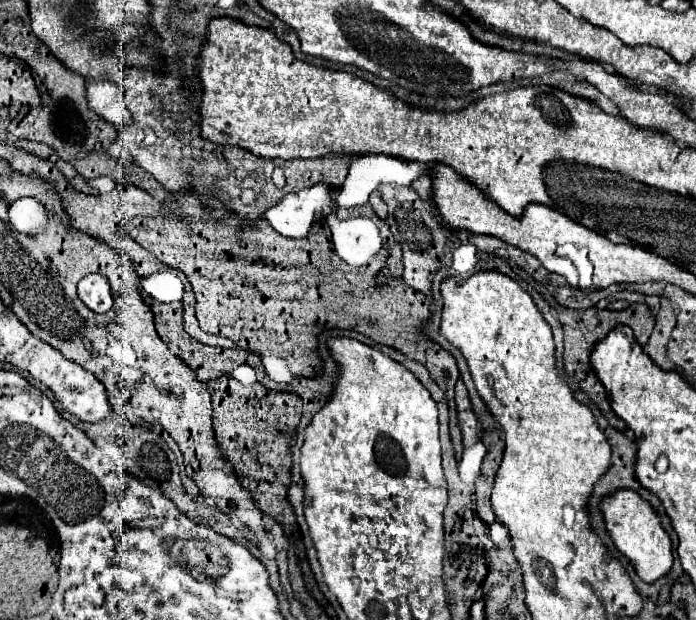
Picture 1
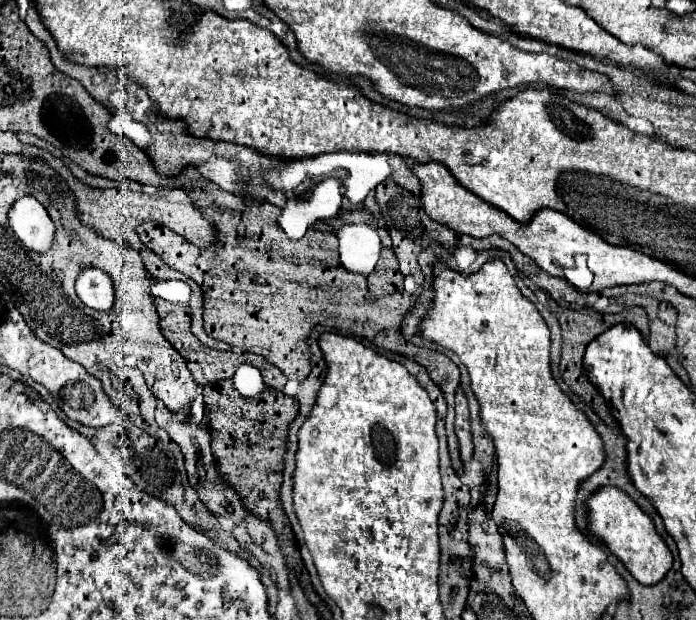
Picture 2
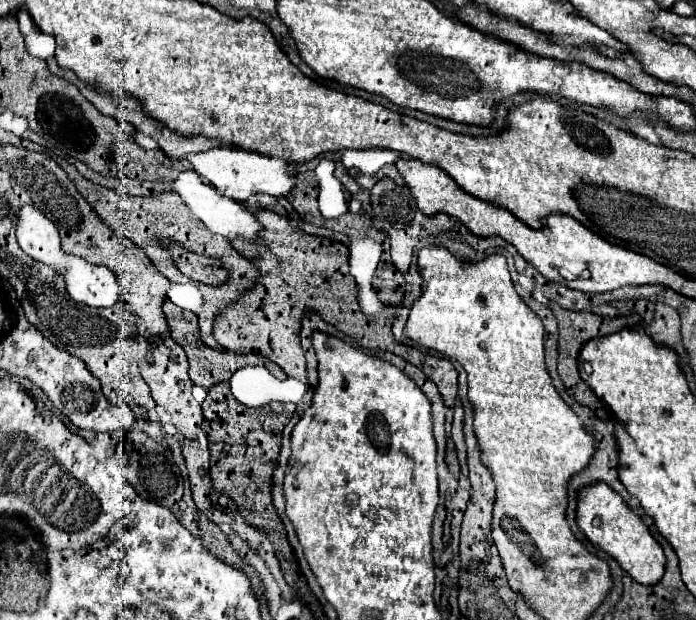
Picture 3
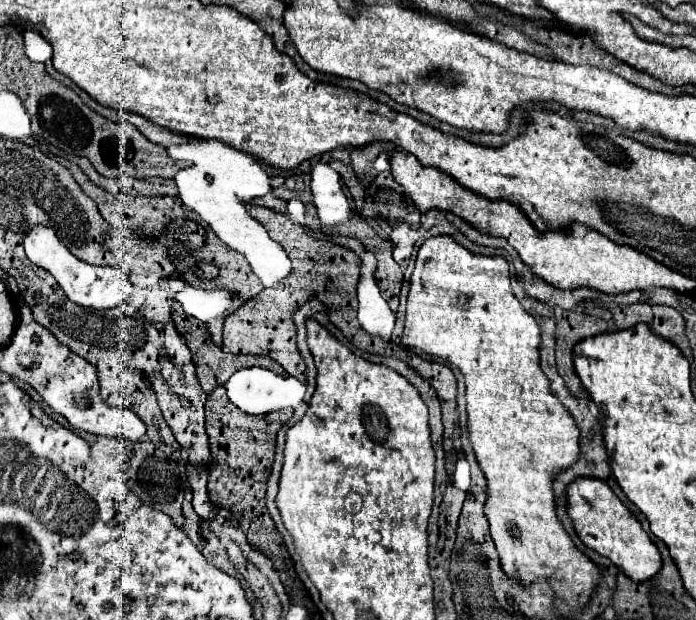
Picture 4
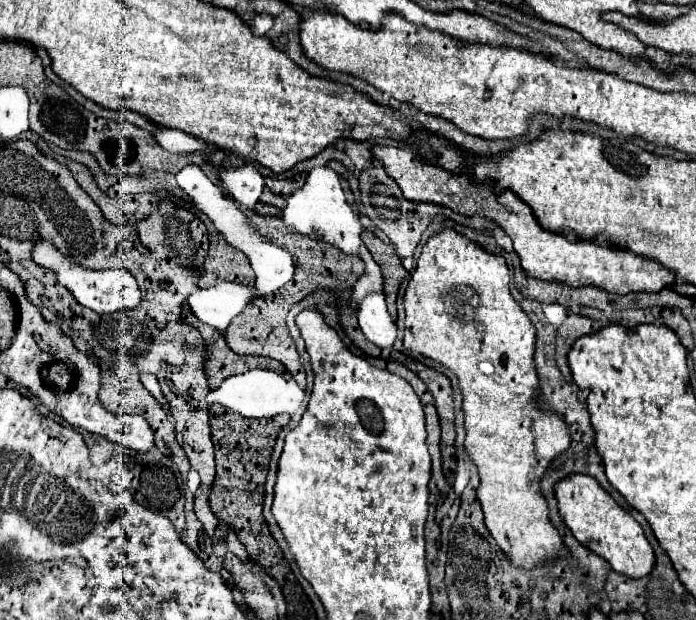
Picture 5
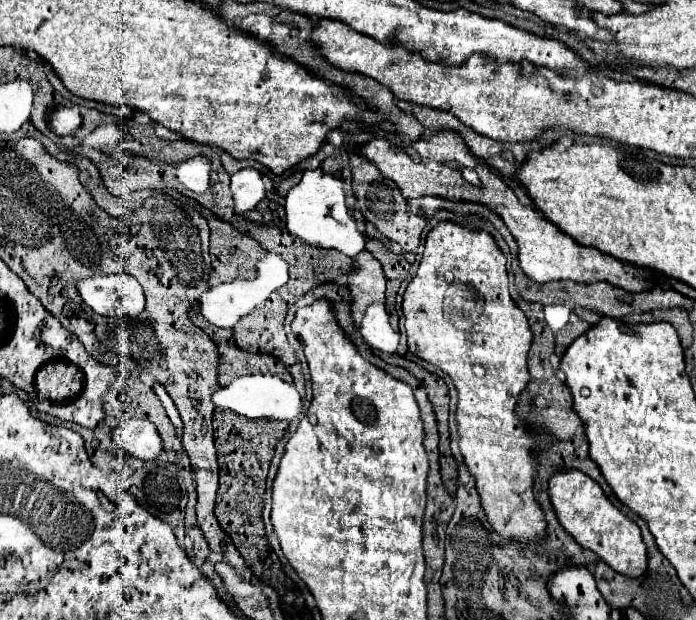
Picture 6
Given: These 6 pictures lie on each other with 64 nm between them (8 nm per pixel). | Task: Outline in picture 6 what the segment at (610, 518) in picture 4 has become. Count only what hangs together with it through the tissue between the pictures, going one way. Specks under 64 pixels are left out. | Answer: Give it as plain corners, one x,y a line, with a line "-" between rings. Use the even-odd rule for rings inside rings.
578,470
558,472
550,478
550,500
554,512
568,534
582,546
598,554
598,558
618,574
638,578
648,568
648,550
642,540
640,528
634,520
624,516
602,492
596,480

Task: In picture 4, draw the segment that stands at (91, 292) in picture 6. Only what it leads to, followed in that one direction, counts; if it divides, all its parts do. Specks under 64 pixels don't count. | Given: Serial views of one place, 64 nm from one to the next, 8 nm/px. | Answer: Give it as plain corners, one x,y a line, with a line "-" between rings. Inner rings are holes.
38,224
38,226
30,226
24,234
22,240
24,252
28,256
30,262
34,262
36,266
46,268
62,286
62,290
66,292
66,296
86,308
96,308
96,310
106,310
106,308
116,308
120,302
124,302
134,286
130,284
130,278
126,278
126,272
120,268
110,268
110,266
92,266
86,264
82,260
78,260
74,254
68,252
68,248
58,240
54,228

